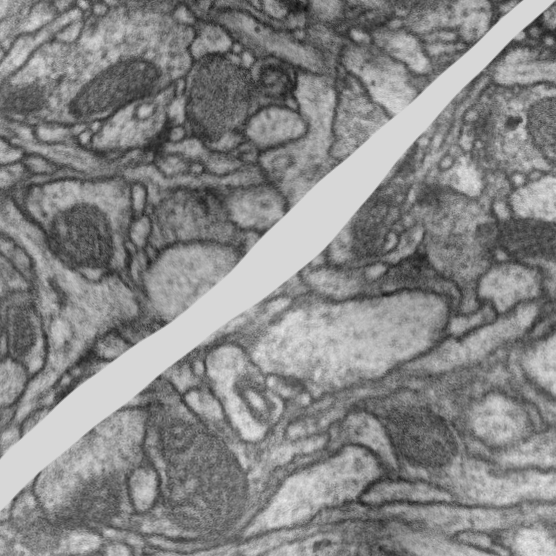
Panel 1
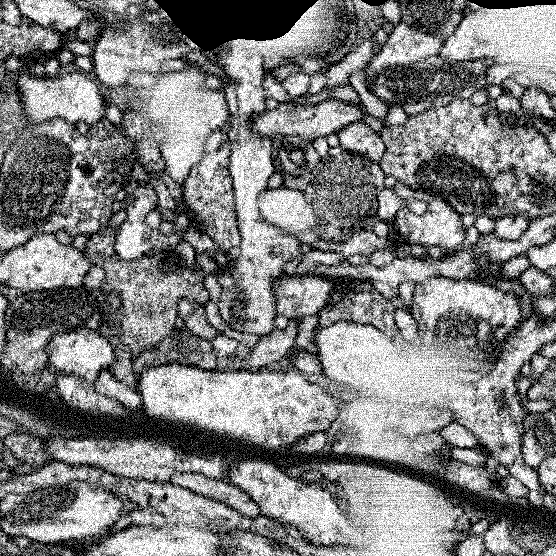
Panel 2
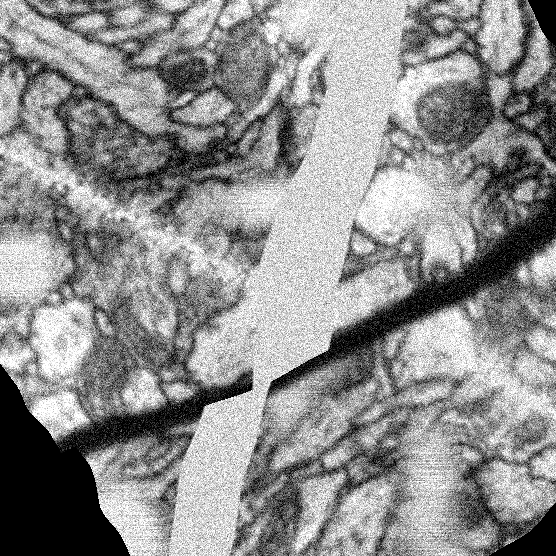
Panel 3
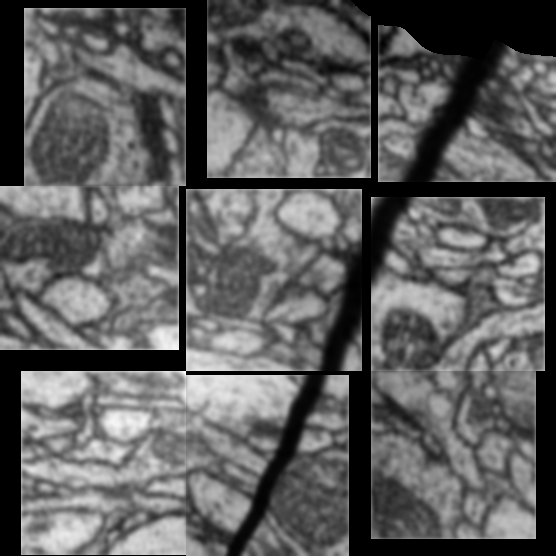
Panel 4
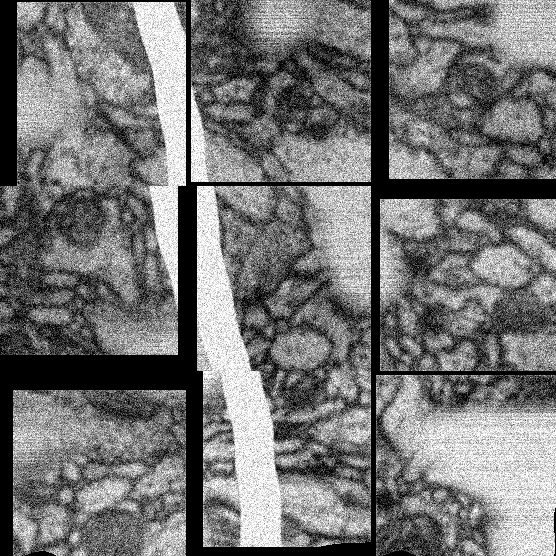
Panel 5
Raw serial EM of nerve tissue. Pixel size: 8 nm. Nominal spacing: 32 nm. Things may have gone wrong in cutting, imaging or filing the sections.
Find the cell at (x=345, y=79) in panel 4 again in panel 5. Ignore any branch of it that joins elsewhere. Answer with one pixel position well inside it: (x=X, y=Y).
(x=295, y=461)

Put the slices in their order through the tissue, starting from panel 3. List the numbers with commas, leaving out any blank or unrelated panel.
3, 2, 1, 4, 5

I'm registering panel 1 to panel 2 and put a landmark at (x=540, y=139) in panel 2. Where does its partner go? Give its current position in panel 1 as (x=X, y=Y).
(x=37, y=53)

